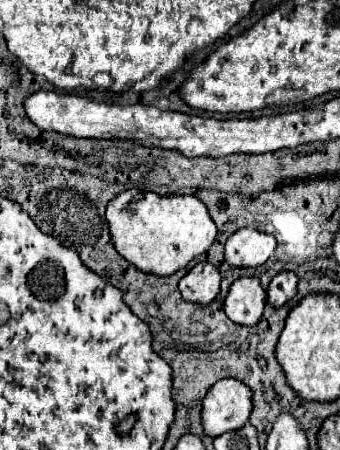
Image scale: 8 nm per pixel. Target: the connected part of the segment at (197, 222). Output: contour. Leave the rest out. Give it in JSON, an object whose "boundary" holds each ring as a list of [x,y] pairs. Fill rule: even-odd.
{"boundary":[[[126,190],[106,206],[106,222],[118,254],[138,270],[156,276],[170,276],[184,268],[192,258],[206,252],[218,234],[206,206],[192,194],[158,196],[154,192]]]}

